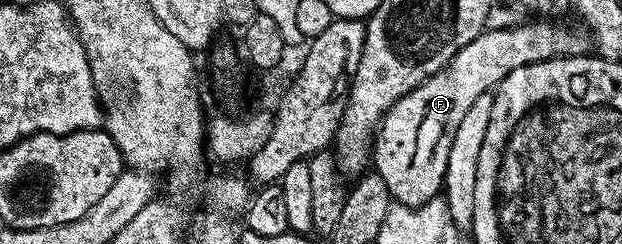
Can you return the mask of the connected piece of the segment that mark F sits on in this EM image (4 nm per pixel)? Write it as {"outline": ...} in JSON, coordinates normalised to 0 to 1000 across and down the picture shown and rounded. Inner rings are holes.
{"outline":[[[859,82],[841,86],[838,107],[818,107],[815,123],[781,123],[759,180],[740,197],[733,230],[707,295],[682,328],[662,377],[656,377],[638,418],[608,504],[598,602],[598,680],[608,717],[624,754],[629,816],[643,844],[678,844],[688,820],[712,791],[714,705],[720,689],[720,623],[727,607],[727,557],[733,557],[733,520],[740,488],[752,459],[752,439],[770,393],[789,381],[801,340],[809,336],[830,279],[878,254],[883,238],[921,238],[944,217],[952,189],[952,156],[934,102],[902,107],[902,86]]]}

